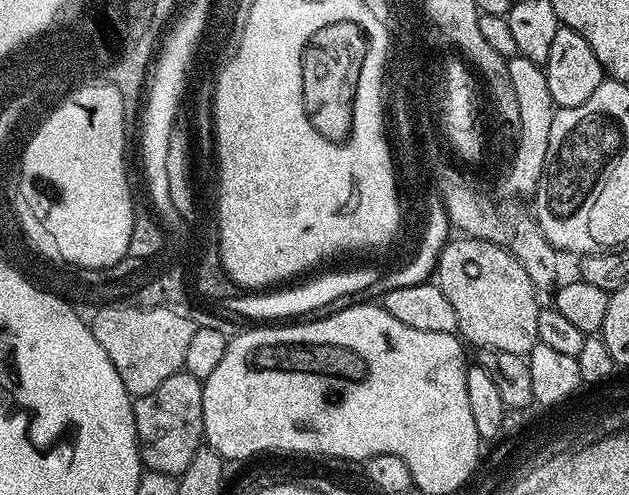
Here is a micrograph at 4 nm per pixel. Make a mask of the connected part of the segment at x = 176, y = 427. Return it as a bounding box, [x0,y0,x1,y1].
[134,371,203,477]

